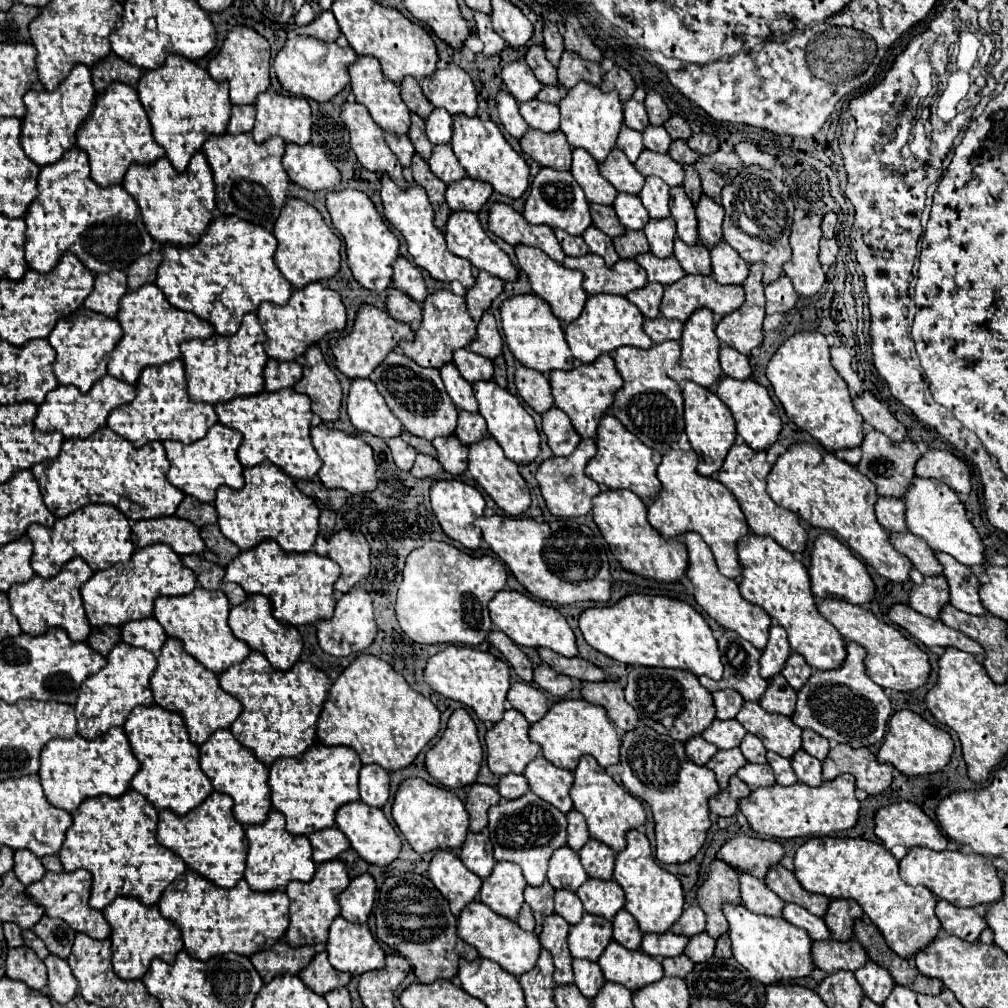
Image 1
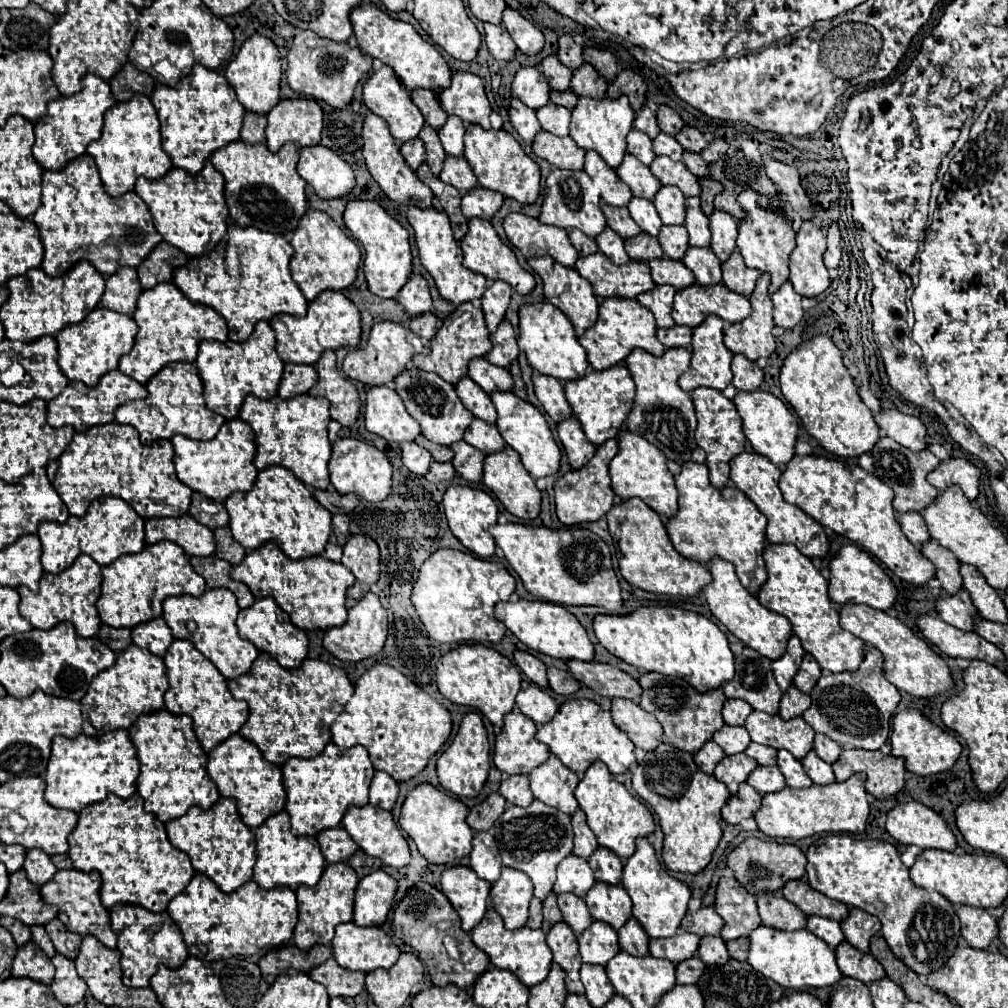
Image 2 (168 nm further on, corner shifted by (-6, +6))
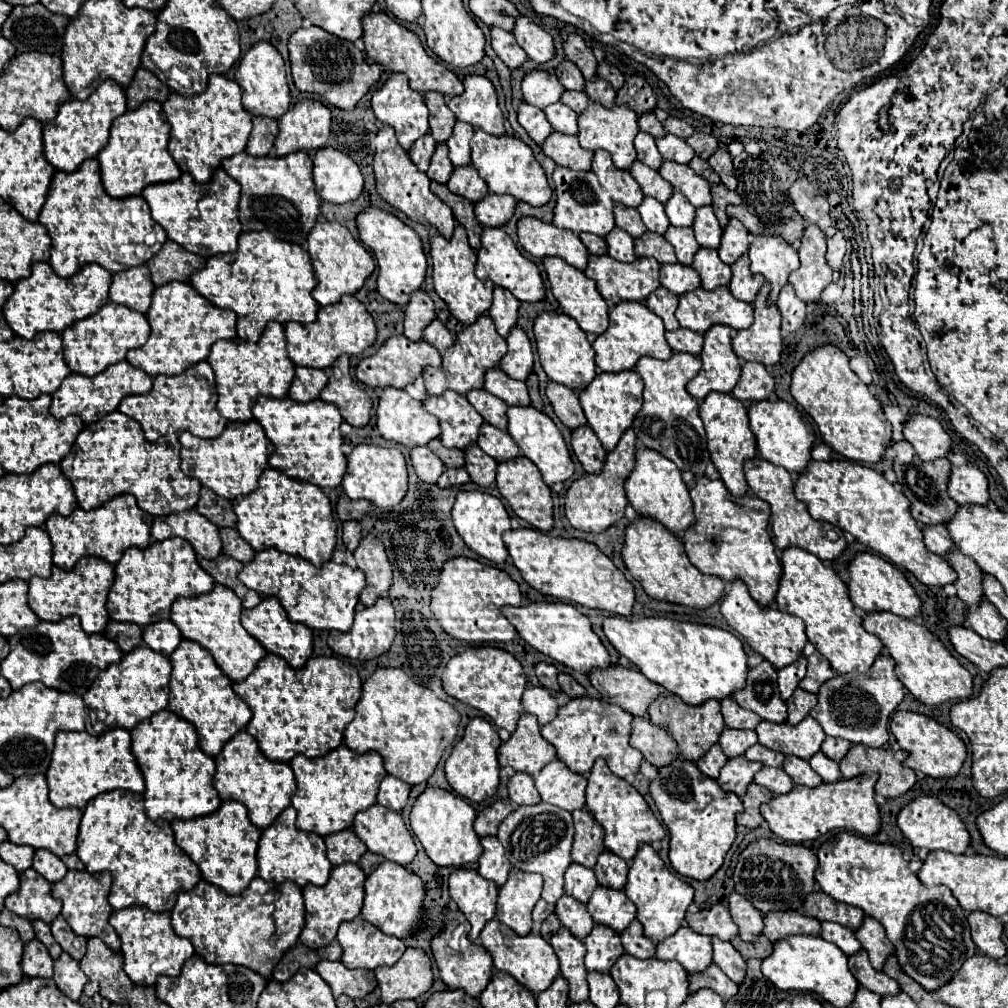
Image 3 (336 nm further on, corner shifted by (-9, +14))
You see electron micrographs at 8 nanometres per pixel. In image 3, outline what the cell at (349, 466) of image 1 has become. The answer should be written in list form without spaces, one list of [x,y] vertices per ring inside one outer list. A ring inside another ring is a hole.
[[[357,444],[347,456],[347,472],[343,476],[343,490],[349,498],[371,500],[379,508],[393,508],[407,492],[407,464],[397,448],[379,448],[371,444]]]

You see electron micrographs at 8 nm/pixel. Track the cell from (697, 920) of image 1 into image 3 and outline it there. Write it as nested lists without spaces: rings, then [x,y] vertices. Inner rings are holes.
[[[721,904],[701,908],[695,914],[687,914],[685,920],[695,932],[707,934],[707,936],[717,936],[721,940],[731,940],[737,934],[737,926],[731,920],[729,910]]]

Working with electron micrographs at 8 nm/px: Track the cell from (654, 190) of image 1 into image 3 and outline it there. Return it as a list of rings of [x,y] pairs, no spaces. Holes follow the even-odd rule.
[[[673,192],[671,198],[665,204],[665,212],[671,220],[673,226],[691,226],[693,218],[695,218],[695,208],[691,206],[691,202],[681,194],[681,192]]]

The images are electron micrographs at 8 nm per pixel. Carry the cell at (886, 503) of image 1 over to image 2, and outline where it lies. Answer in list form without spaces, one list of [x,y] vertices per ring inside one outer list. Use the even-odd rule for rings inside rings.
[[[918,512],[900,514],[898,520],[900,520],[900,526],[902,526],[906,538],[908,538],[914,546],[922,546],[922,544],[926,544],[926,542],[930,540],[926,522],[924,522],[924,518],[922,518]]]

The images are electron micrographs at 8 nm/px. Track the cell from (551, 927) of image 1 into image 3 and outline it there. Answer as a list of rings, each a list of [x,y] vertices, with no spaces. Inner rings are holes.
[[[559,928],[551,936],[551,946],[559,958],[561,974],[569,982],[569,998],[571,1002],[585,1002],[589,998],[587,988],[587,968],[583,964],[585,960],[585,944],[569,934],[567,928]]]

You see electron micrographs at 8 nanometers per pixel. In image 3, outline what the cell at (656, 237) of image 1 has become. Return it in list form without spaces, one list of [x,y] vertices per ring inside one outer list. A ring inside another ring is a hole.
[[[669,226],[669,230],[665,232],[665,240],[675,248],[677,260],[685,266],[691,266],[695,252],[699,250],[697,240],[693,238],[693,228],[677,228],[677,226]]]

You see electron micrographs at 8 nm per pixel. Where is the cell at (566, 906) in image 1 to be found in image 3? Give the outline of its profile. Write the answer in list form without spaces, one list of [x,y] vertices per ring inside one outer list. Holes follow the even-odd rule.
[[[563,894],[563,896],[557,900],[557,904],[555,904],[555,914],[559,916],[561,924],[563,924],[565,928],[569,928],[571,934],[577,936],[579,940],[583,940],[583,938],[591,932],[591,928],[595,926],[593,918],[591,918],[591,914],[589,914],[589,910],[587,910],[587,906],[581,904],[581,902],[577,902],[577,900],[575,900],[573,896],[569,896],[569,894]]]

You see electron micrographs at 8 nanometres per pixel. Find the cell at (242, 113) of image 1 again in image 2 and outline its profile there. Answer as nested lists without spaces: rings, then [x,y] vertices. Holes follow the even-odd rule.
[[[246,112],[244,128],[242,128],[242,142],[246,142],[246,144],[264,142],[264,138],[266,138],[264,130],[266,130],[266,116],[264,114]]]

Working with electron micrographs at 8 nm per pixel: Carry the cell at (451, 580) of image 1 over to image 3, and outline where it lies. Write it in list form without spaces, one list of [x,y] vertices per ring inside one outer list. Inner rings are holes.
[[[457,556],[443,562],[439,582],[431,590],[431,612],[435,614],[441,628],[465,642],[509,642],[515,638],[517,630],[513,624],[499,612],[503,604],[517,606],[521,602],[521,592],[517,582],[501,568],[487,566],[475,558]]]

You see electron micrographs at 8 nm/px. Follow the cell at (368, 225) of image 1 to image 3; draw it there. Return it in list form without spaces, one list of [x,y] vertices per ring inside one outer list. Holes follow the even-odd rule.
[[[369,206],[363,208],[357,216],[357,230],[359,238],[365,244],[367,250],[371,250],[375,264],[377,264],[377,292],[395,304],[407,304],[413,290],[421,288],[427,272],[427,258],[423,252],[423,244],[415,230],[411,230],[407,224],[403,224],[397,216]]]

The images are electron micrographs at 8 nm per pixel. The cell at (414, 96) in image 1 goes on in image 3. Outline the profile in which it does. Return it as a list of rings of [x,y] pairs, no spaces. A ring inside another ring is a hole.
[[[425,92],[423,94],[425,98],[425,104],[429,108],[429,114],[431,114],[431,132],[433,132],[433,138],[437,142],[447,142],[451,130],[453,130],[453,124],[455,124],[455,114],[447,108],[445,104],[445,96],[439,94],[439,92]]]

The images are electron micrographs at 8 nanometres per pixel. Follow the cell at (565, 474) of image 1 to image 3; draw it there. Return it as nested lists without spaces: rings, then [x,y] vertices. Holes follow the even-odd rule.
[[[629,428],[621,436],[615,450],[607,452],[601,472],[585,474],[569,486],[569,490],[565,494],[565,516],[567,516],[567,520],[571,522],[573,528],[597,534],[597,532],[603,532],[607,526],[611,526],[611,524],[615,524],[617,520],[623,518],[625,506],[627,506],[627,496],[625,496],[625,490],[623,490],[623,482],[629,476],[629,472],[633,470],[635,448],[637,448],[635,434]]]

